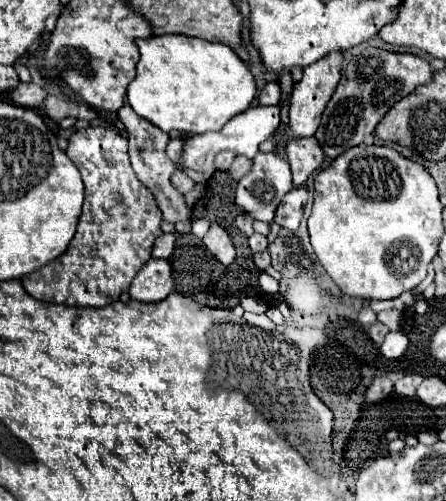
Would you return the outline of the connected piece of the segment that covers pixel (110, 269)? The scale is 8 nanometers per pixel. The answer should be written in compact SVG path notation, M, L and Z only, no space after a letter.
M87 127L73 131L69 137L67 157L75 163L85 183L85 203L79 217L77 233L71 239L69 249L61 257L21 277L21 285L31 297L41 301L53 301L73 307L105 307L109 303L115 303L119 295L129 289L137 271L151 259L153 241L161 235L161 211L153 193L149 193L149 189L135 177L129 165L127 141L117 131L105 127Z

